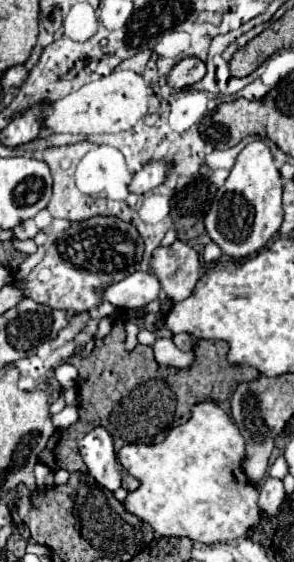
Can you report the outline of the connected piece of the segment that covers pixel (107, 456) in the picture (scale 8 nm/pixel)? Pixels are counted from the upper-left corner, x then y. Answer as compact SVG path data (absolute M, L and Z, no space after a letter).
M96 427L78 441L78 451L88 467L88 473L108 491L120 487L120 467L110 433L104 427Z

